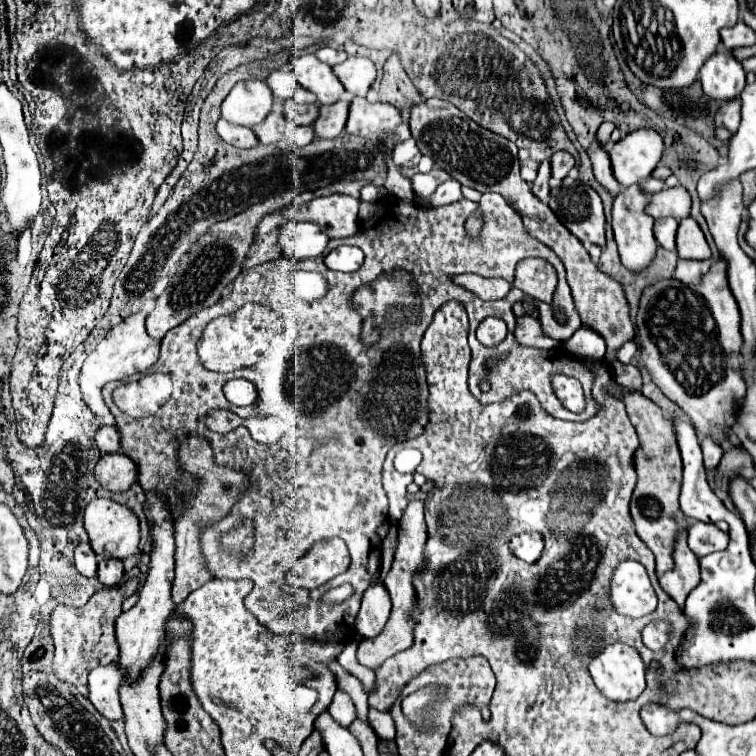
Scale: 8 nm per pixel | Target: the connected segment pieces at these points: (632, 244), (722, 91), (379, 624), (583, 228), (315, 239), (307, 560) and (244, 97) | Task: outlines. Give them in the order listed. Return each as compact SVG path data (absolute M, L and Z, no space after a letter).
M631 185L631 187L625 187L615 197L615 203L613 203L613 221L611 223L613 223L613 231L615 231L615 241L617 241L623 265L631 271L643 271L651 263L651 259L655 257L655 251L657 251L657 241L653 235L655 219L645 213L649 201L651 201L649 193L645 193L639 185Z
M713 53L701 67L699 79L703 91L711 99L729 101L737 99L745 87L745 71L741 63L727 53Z
M381 583L371 585L363 595L361 611L357 617L359 635L377 637L389 619L389 611L391 611L391 601L387 589Z
M565 177L561 187L551 189L549 207L577 239L605 247L603 203L589 185Z
M289 221L279 233L281 251L291 261L303 261L305 257L321 255L321 253L325 253L327 243L329 243L329 237L327 237L325 229L321 225L317 225L317 223L311 223L311 221Z
M331 537L319 541L301 559L299 567L287 573L287 583L293 587L315 589L329 579L345 573L349 569L349 551L343 539Z
M245 79L237 81L229 95L223 99L219 111L221 119L231 121L233 125L255 127L265 117L269 117L273 105L273 93L267 89L265 81Z

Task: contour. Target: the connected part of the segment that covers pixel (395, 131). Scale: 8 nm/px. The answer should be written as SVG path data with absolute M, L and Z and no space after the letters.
M355 97L351 101L345 131L367 137L369 141L375 141L375 145L383 145L387 151L393 149L399 139L407 139L411 135L401 113L393 105L369 103L363 97Z

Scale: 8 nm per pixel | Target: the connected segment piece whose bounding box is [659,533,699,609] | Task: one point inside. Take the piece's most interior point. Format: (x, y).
(677, 583)

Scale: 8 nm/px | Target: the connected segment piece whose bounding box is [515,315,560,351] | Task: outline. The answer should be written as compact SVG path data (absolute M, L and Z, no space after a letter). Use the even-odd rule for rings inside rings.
M529 315L517 317L515 337L521 345L539 347L545 351L551 351L560 346L558 341L545 336L538 320Z

